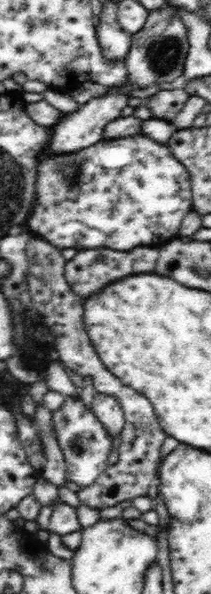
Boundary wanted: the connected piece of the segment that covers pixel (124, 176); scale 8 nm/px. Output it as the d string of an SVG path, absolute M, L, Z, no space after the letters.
M144 133L107 139L74 153L44 151L37 163L35 199L25 231L60 250L106 248L126 251L138 245L162 247L176 238L182 220L193 209L191 179L186 167L172 155L168 146Z

